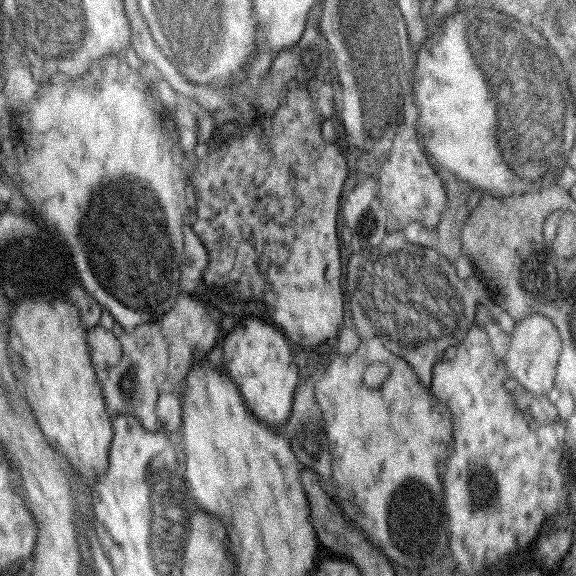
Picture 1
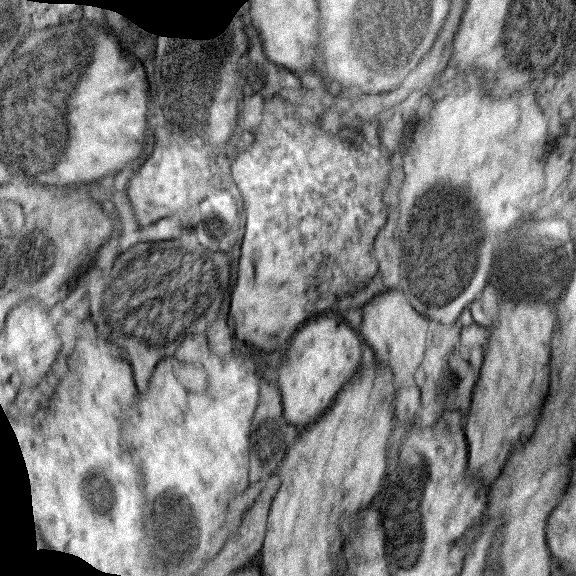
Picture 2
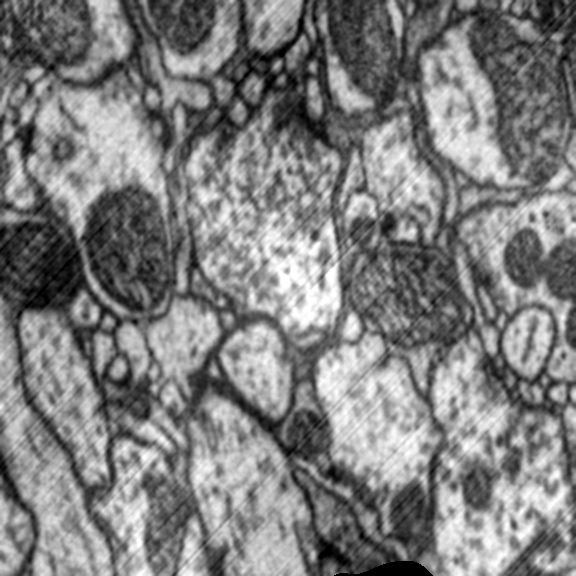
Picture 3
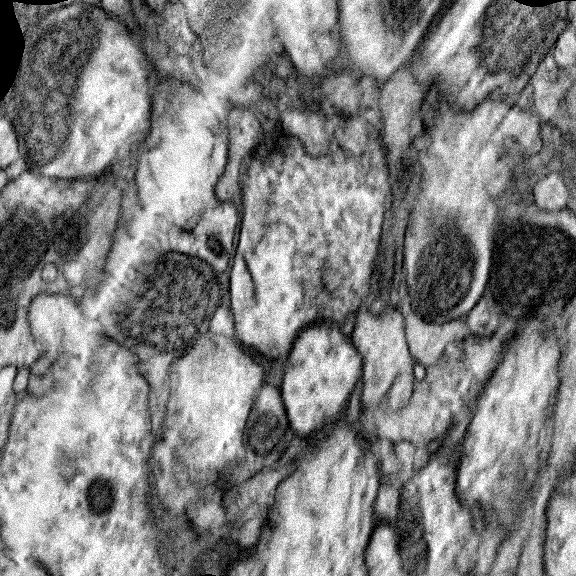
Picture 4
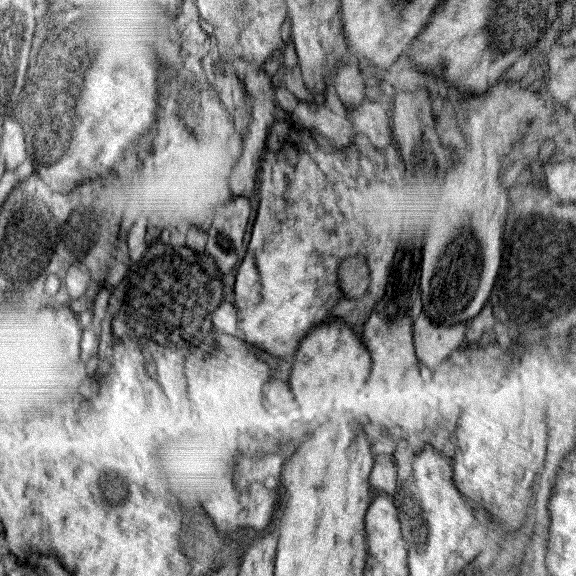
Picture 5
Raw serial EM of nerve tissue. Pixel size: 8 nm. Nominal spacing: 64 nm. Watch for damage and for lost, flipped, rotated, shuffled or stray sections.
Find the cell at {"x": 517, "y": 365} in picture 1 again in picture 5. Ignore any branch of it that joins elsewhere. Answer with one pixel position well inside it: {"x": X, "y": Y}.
{"x": 57, "y": 331}

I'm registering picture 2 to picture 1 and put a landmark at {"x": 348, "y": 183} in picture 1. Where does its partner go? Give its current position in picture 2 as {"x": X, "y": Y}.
{"x": 231, "y": 186}

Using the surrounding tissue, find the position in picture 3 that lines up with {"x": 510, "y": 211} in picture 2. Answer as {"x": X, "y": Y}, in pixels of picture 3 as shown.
{"x": 55, "y": 204}

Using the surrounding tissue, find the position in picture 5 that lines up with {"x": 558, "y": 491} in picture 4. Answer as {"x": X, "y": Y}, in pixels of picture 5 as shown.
{"x": 558, "y": 490}

